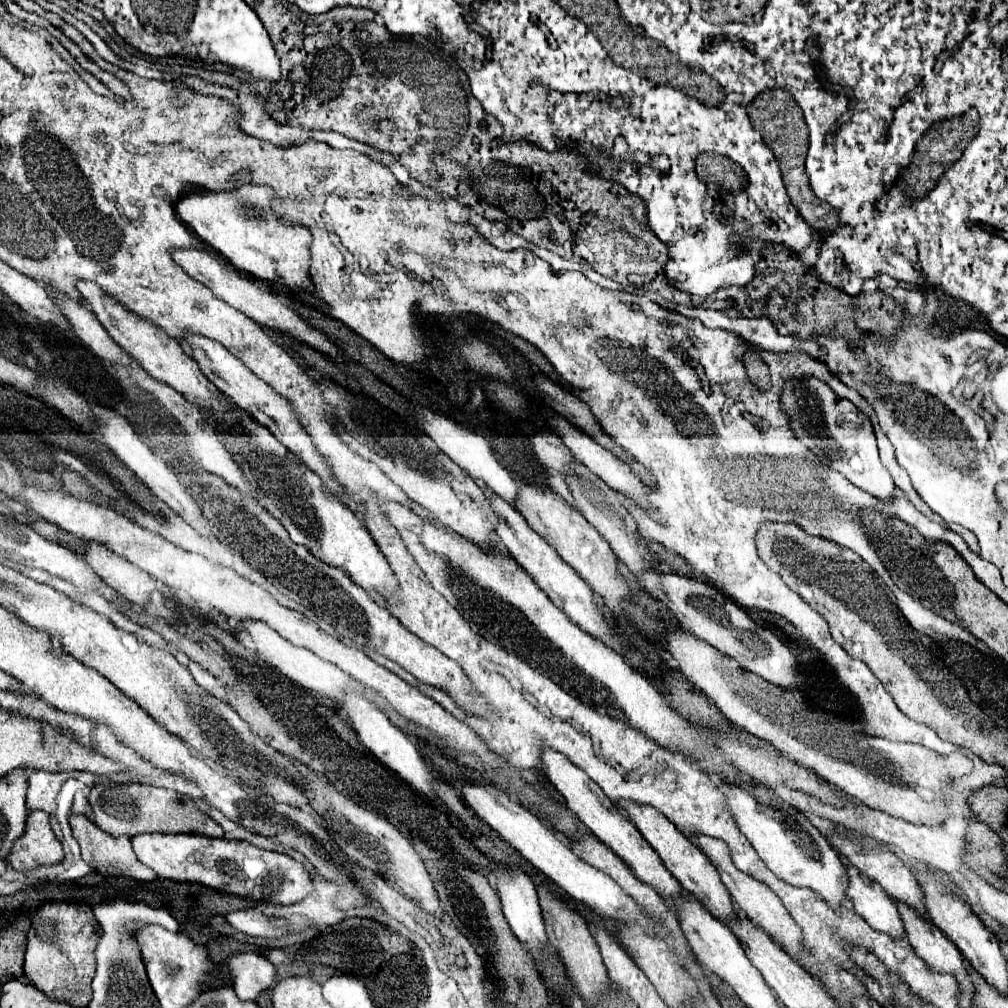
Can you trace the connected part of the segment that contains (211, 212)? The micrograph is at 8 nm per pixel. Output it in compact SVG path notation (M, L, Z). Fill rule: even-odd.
M244 185L234 191L196 191L176 203L180 219L210 247L220 251L238 271L256 279L282 281L288 287L312 289L308 277L308 247L312 235L300 225L282 225L270 209L272 189Z

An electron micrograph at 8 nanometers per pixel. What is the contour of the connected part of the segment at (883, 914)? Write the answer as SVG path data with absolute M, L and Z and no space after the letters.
M848 867L846 873L850 879L848 895L854 903L856 913L874 931L888 933L892 939L906 939L906 929L902 923L902 917L900 917L896 905L892 903L892 899L888 899L888 895L884 895L880 885L876 885L868 877L860 875L856 867Z

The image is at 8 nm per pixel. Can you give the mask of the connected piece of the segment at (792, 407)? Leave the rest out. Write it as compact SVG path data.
M800 379L788 381L788 385L784 387L782 409L790 415L790 425L796 431L796 437L812 453L816 453L816 457L824 465L844 473L850 483L884 503L896 497L896 485L878 459L878 447L870 419L860 413L850 401L836 397L834 391L822 381Z

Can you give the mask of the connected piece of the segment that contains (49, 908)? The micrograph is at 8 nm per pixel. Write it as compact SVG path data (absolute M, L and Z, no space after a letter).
M64 901L43 903L31 918L24 975L36 989L48 993L48 997L68 1001L68 1005L88 1007L92 1001L90 981L96 971L94 949L98 937L100 925L88 905L68 905Z

